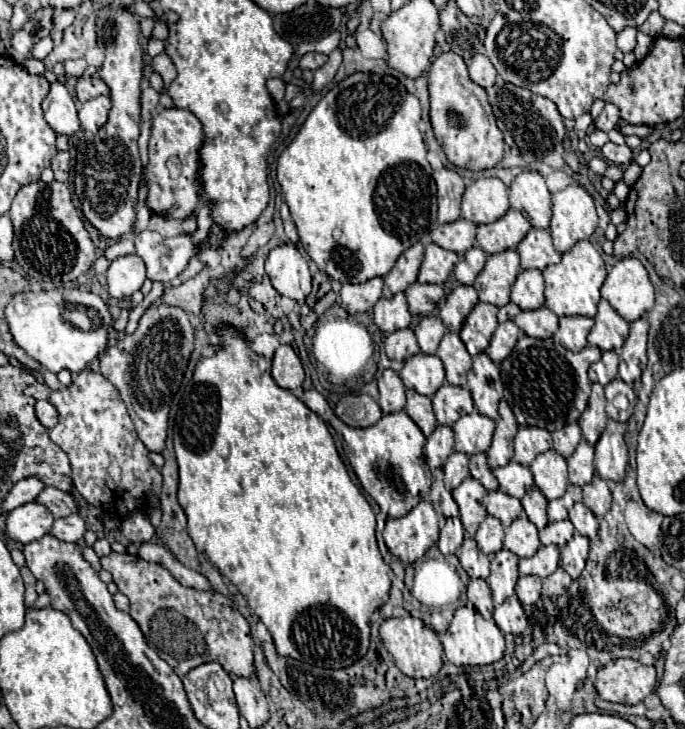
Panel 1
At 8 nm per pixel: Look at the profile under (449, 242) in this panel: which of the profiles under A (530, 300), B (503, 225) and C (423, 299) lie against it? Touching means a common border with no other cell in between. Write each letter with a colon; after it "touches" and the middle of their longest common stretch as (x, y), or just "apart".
A: apart
B: touches (476, 234)
C: apart

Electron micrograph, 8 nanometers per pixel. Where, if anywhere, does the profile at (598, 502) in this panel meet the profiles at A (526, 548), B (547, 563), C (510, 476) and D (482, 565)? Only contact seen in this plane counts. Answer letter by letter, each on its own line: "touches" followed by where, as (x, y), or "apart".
A: apart
B: apart
C: apart
D: apart

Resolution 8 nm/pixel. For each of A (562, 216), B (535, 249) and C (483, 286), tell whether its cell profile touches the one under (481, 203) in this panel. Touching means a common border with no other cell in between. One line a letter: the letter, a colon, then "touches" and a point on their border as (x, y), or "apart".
A: apart
B: apart
C: apart

